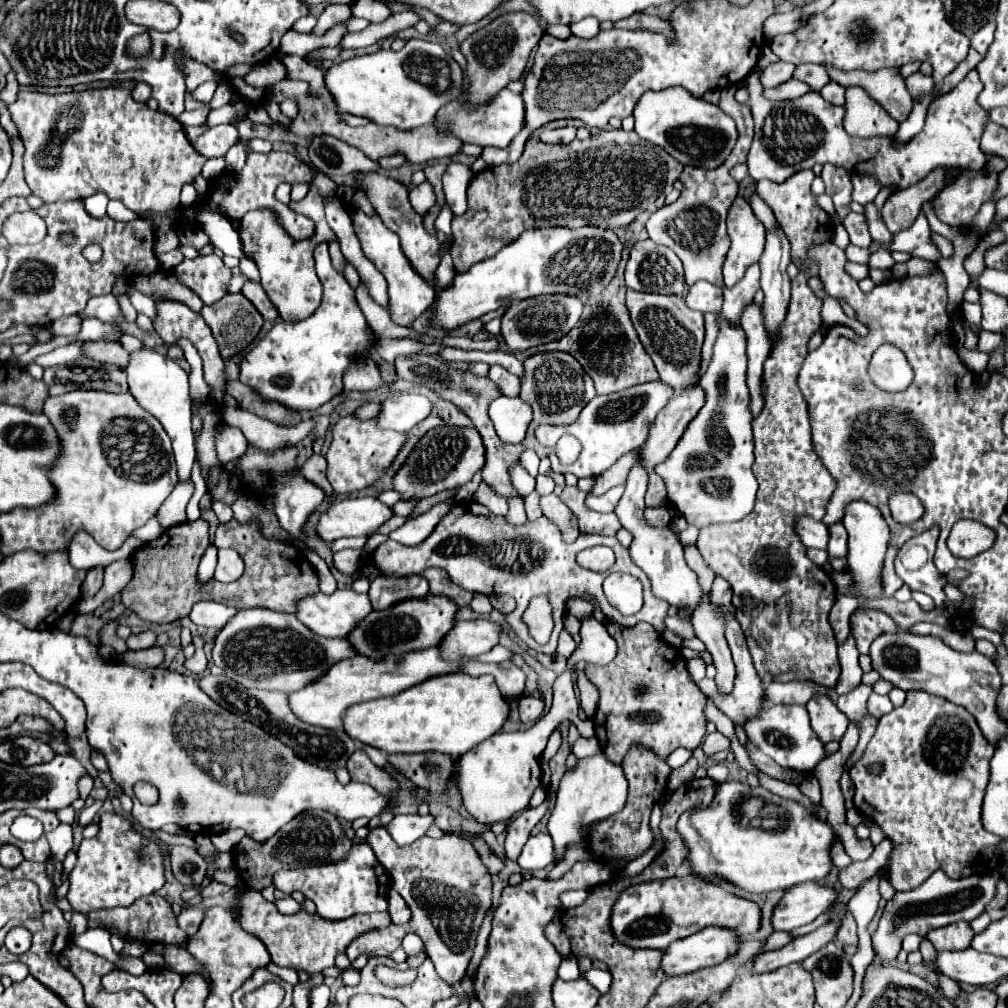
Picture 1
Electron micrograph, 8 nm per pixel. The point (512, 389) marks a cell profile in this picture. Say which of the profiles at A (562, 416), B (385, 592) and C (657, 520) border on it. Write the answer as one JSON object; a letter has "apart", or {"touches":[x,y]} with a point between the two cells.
{"A":{"touches":[520,386]},"B":"apart","C":"apart"}

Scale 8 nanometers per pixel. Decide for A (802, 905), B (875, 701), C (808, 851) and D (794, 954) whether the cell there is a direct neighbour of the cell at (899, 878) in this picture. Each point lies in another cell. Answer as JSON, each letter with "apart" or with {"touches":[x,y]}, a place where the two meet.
{"A":"apart","B":{"touches":[886,713]},"C":"apart","D":"apart"}

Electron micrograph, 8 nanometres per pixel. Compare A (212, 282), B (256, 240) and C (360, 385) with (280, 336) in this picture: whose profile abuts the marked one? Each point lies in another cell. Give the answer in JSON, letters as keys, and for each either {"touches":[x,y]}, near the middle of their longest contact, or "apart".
{"A":"apart","B":{"touches":[321,283]},"C":{"touches":[347,370]}}

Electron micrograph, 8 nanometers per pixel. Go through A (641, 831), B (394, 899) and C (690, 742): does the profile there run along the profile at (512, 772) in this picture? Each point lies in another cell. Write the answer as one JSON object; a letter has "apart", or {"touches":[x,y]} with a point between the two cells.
{"A":"apart","B":"apart","C":{"touches":[594,727]}}

